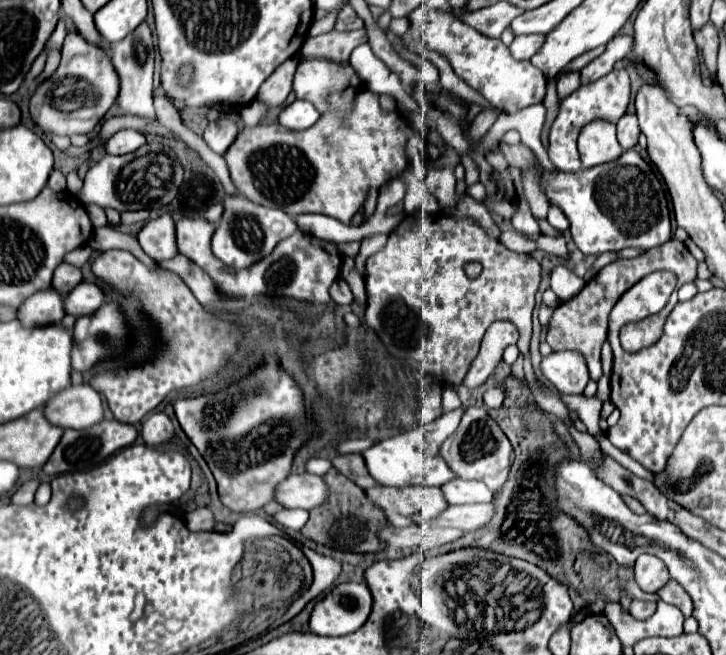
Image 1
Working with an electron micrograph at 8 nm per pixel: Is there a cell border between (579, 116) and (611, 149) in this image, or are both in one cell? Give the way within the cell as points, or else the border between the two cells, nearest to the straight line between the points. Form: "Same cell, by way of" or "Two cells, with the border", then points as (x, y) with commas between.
Two cells, with the border (582, 168), (581, 157), (577, 148), (577, 140), (582, 129), (590, 121), (597, 118), (604, 118), (617, 124)

